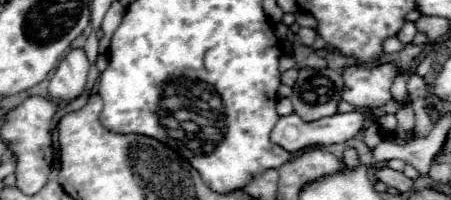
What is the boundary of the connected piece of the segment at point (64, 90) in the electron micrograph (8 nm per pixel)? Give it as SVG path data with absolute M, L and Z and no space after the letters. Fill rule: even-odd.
M72 49L50 79L48 95L58 101L74 101L86 87L90 63L82 49Z

